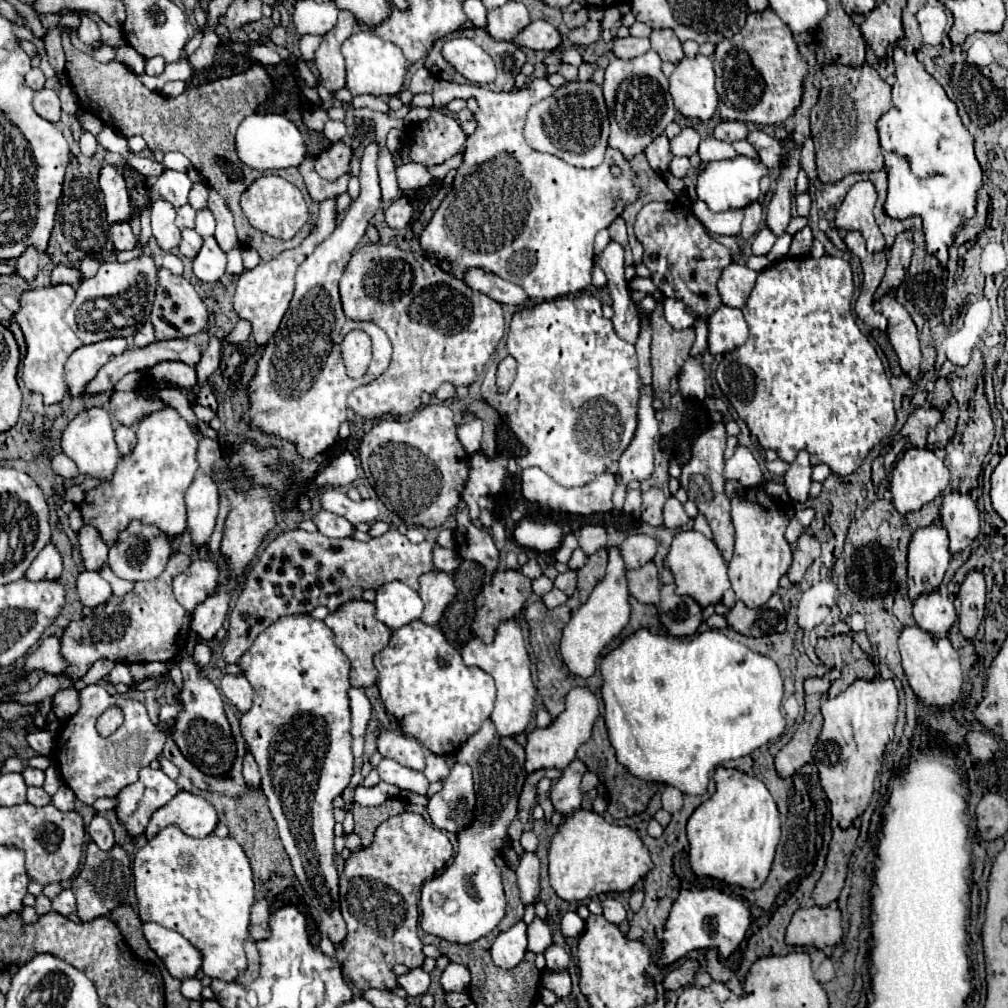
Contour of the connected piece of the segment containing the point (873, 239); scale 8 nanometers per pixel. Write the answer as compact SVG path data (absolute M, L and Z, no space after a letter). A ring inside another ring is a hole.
M858 182L854 184L846 198L842 200L840 208L836 210L836 228L844 230L858 230L868 246L868 252L884 250L884 236L874 222L874 204L876 204L876 190L872 182Z

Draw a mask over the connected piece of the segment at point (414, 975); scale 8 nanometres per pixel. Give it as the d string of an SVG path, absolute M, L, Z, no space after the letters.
M412 968L406 974L398 976L396 980L406 990L408 996L422 996L428 992L430 986L430 976L422 968Z

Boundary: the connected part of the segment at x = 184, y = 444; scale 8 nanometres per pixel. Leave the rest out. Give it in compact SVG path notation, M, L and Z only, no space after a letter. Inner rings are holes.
M170 406L146 416L138 424L136 434L138 444L130 456L120 460L114 480L88 490L84 500L78 504L84 524L94 526L108 546L118 540L118 528L126 528L130 520L158 526L166 536L172 538L186 530L184 494L198 470L198 436L190 424Z

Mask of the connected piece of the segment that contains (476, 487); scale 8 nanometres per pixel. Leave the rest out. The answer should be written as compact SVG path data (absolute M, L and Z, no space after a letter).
M502 452L494 458L484 458L482 454L472 454L470 460L470 476L466 482L466 488L462 492L462 500L470 508L470 518L476 520L480 514L478 498L498 494L504 484L506 476L506 464L508 464L508 452Z

